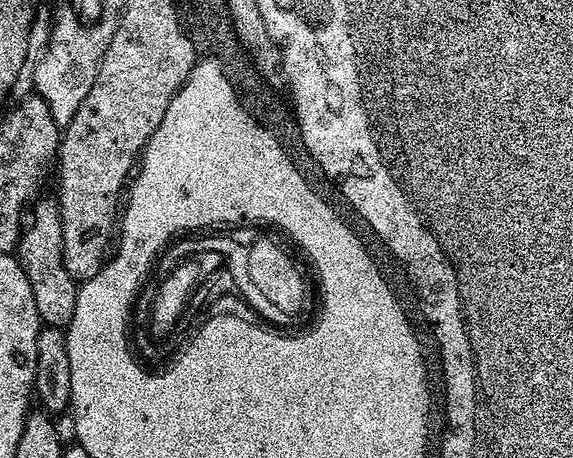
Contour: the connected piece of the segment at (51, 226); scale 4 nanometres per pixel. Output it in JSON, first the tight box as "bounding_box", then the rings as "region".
{"bounding_box":[16,199,78,327],"region":[[[39,199],[31,207],[16,256],[30,281],[41,321],[49,327],[65,327],[73,318],[78,284],[66,270],[59,205],[53,199]]]}

